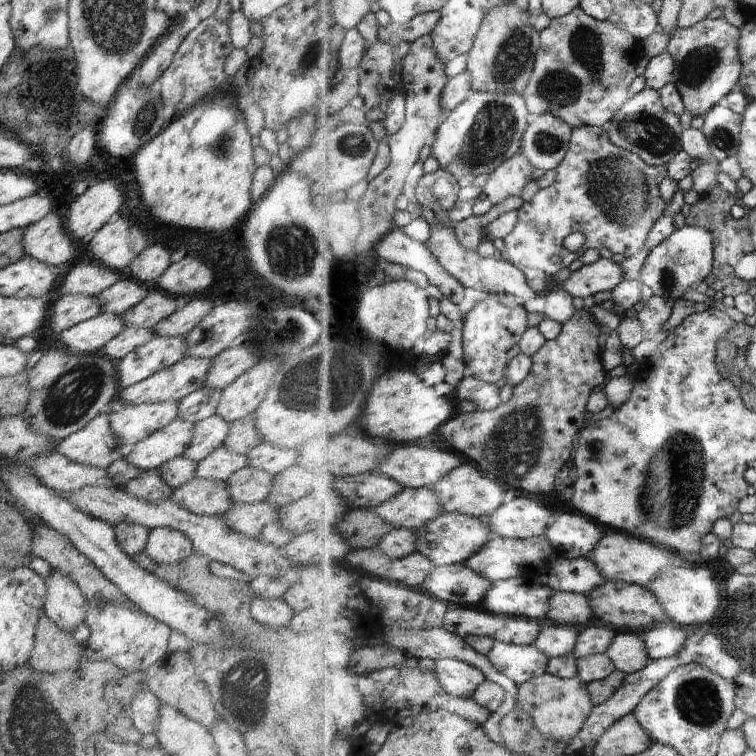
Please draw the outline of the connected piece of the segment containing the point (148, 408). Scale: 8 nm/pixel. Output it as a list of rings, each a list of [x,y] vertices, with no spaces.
[[[179,401],[121,404],[109,409],[109,425],[127,449],[170,424],[177,417],[178,409]]]

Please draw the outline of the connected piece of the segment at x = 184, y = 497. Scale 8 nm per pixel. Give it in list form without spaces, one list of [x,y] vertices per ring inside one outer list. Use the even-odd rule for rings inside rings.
[[[192,478],[173,490],[171,502],[193,515],[216,517],[223,515],[235,504],[224,481]]]

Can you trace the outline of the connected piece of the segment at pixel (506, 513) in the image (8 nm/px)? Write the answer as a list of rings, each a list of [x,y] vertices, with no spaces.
[[[510,496],[488,520],[498,537],[533,539],[542,537],[550,528],[550,510],[524,496]]]

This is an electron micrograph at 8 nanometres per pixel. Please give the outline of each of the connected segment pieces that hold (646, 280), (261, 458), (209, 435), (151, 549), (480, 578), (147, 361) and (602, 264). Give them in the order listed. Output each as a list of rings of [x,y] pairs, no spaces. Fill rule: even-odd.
[[[686,225],[678,229],[663,245],[649,254],[644,265],[642,282],[658,296],[680,300],[690,287],[696,288],[714,272],[715,236],[703,227]]]
[[[261,442],[246,456],[248,467],[254,467],[273,476],[278,476],[286,468],[298,464],[300,452]]]
[[[216,414],[198,421],[193,426],[193,440],[182,457],[194,462],[201,461],[219,446],[223,446],[228,431],[229,423]]]
[[[156,527],[149,530],[143,552],[154,562],[165,565],[182,562],[187,556],[195,554],[188,537],[170,527]]]
[[[464,563],[457,565],[438,565],[433,572],[434,578],[429,578],[424,589],[447,603],[455,606],[484,606],[484,598],[495,585],[486,575],[480,574]]]
[[[154,337],[116,362],[120,388],[133,385],[159,370],[168,368],[185,354],[185,340],[180,337]]]
[[[601,258],[590,266],[584,266],[580,272],[574,271],[574,276],[562,288],[566,288],[576,298],[588,298],[606,290],[614,292],[615,288],[626,280],[625,278],[622,263]]]

